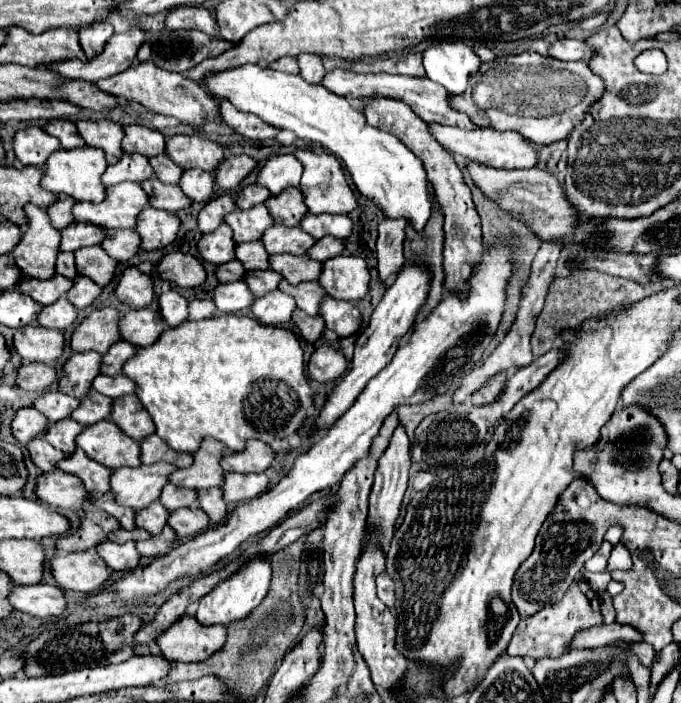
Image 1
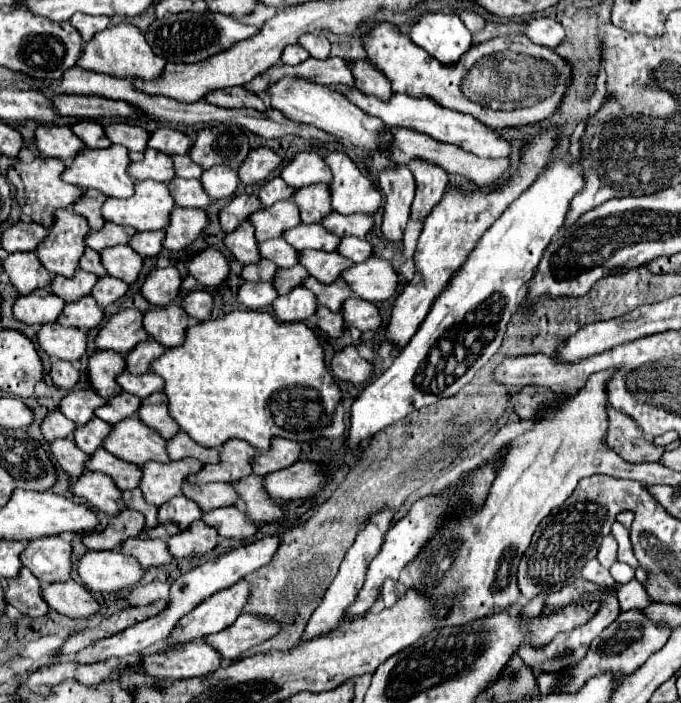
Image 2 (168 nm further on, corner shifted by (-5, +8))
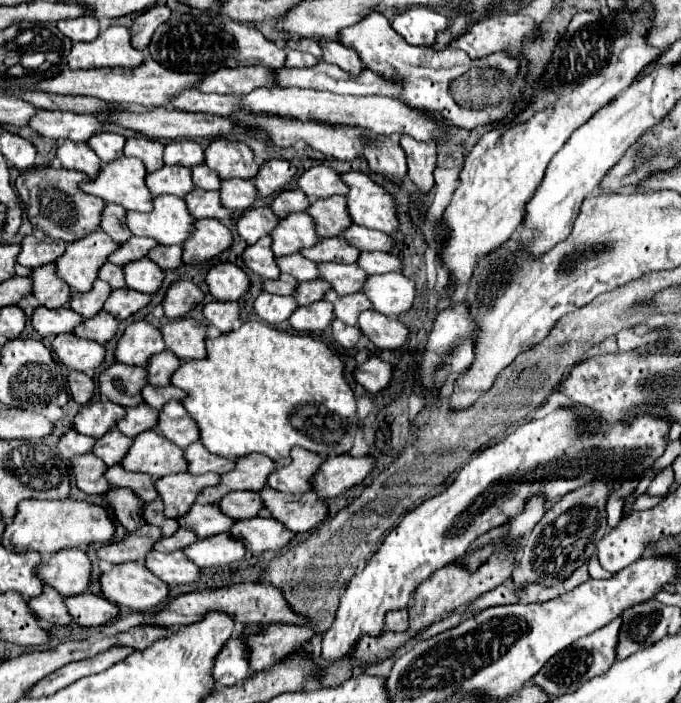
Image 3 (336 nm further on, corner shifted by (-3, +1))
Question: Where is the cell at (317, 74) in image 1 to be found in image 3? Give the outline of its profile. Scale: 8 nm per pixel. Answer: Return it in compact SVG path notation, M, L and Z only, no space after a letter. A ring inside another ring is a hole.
M295 38L295 40L287 40L287 48L299 50L299 52L309 52L315 54L317 58L321 58L321 46L317 40L313 38Z

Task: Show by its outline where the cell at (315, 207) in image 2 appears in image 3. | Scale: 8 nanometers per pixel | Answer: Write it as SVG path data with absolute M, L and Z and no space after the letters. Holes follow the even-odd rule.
M345 196L315 200L307 212L313 216L315 226L317 226L317 234L321 238L339 236L353 224L349 210L347 210Z

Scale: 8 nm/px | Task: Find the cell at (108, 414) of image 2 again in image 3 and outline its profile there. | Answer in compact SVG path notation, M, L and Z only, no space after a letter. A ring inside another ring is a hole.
M143 404L143 406L135 406L131 410L127 410L127 418L123 422L119 422L119 430L123 434L127 434L129 438L135 438L137 434L145 432L145 430L155 430L159 422L159 410Z

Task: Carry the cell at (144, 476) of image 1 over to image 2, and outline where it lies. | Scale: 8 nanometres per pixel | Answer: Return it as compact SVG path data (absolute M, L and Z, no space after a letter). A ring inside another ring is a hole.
M181 459L169 463L145 463L141 465L141 481L139 487L143 491L145 501L159 507L159 503L167 503L175 495L181 493L181 483L187 475L193 475L201 469L199 459Z

